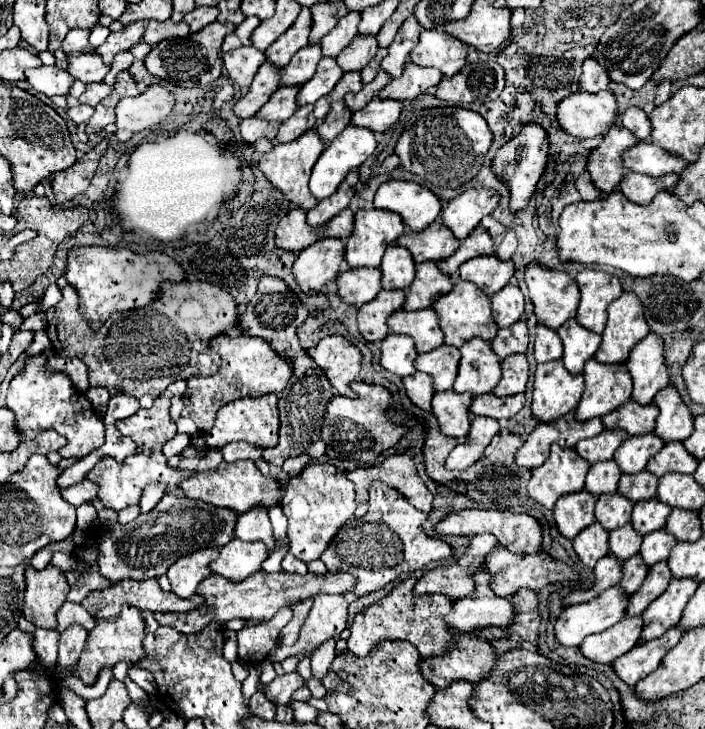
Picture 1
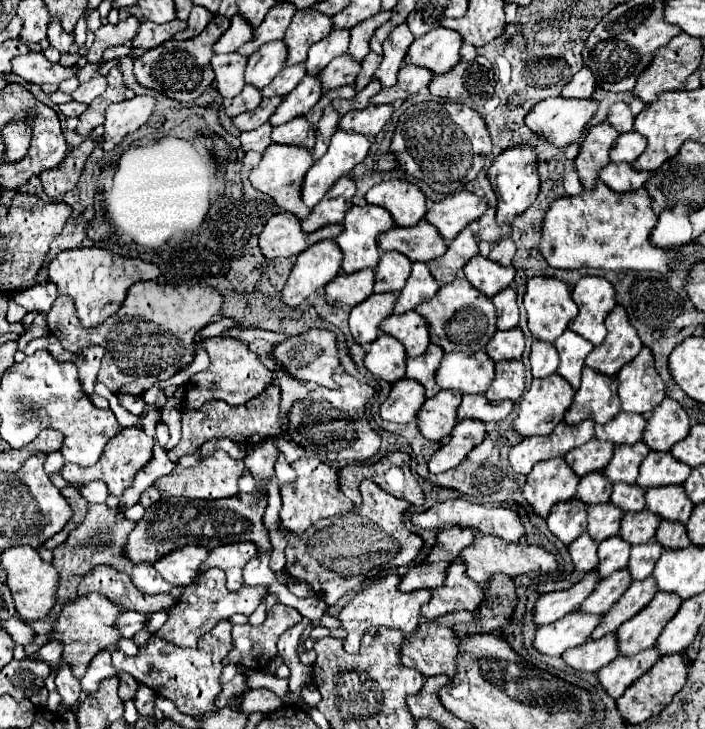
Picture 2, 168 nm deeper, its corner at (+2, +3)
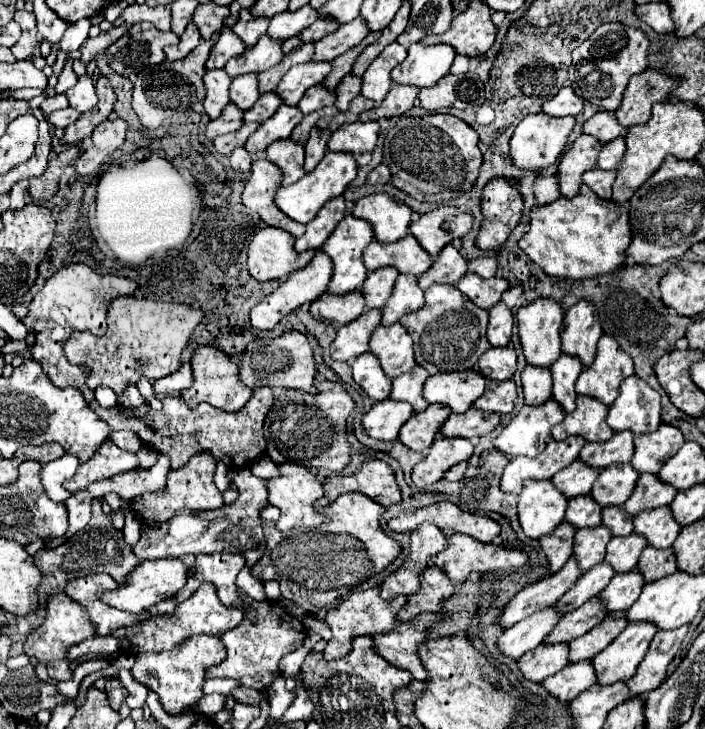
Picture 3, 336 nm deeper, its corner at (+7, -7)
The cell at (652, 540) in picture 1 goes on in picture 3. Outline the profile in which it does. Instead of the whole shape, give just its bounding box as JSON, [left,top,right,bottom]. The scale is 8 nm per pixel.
[601,568,645,612]

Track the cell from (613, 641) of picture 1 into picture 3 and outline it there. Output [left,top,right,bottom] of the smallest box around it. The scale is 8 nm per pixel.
[543,660,597,702]

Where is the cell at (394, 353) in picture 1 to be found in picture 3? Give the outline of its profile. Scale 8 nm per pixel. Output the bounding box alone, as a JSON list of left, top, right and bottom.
[353,352,391,402]

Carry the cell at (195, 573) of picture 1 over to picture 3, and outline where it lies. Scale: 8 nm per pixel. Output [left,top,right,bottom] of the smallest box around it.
[103,558,189,614]

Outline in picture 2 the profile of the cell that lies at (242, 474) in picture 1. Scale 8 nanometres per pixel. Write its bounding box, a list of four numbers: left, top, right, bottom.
[154,450,244,500]

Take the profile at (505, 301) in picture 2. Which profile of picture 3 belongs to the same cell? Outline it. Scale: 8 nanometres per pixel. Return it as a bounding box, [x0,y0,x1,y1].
[487,302,513,346]

